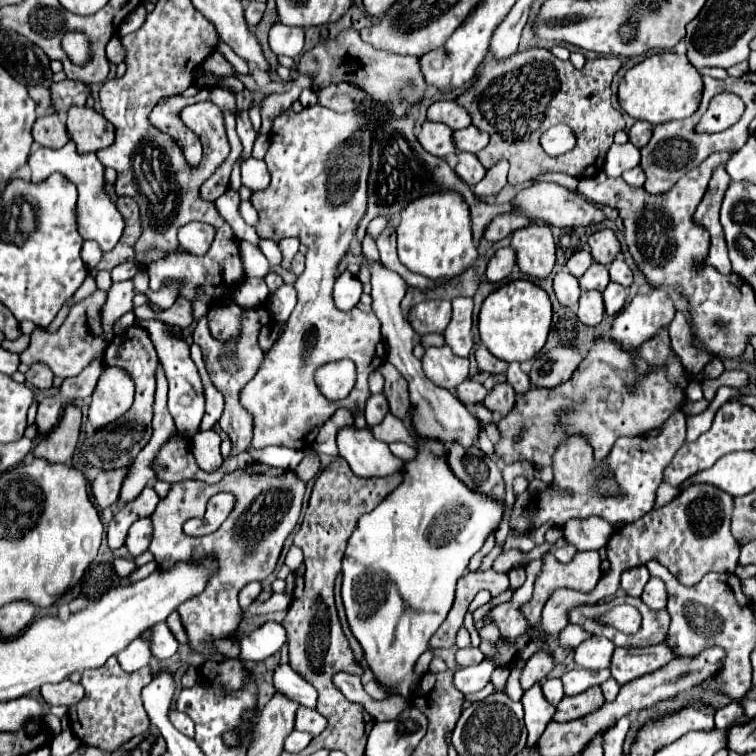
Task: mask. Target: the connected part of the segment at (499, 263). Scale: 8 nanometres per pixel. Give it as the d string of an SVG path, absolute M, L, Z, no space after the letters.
M500 248L488 262L488 270L486 270L486 278L492 284L498 284L502 280L506 280L512 272L516 264L516 256L512 248Z

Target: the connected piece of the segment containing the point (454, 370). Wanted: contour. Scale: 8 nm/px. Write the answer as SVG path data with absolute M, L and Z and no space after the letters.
M444 344L440 348L428 348L422 358L424 374L440 388L456 388L460 382L468 380L468 358L452 354Z

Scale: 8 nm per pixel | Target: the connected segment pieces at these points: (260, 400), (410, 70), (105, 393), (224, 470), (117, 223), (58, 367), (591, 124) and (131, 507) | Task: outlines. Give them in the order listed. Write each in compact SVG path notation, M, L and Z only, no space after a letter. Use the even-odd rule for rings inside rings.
M304 108L300 114L280 114L276 120L274 120L274 126L272 126L272 132L270 132L270 148L266 152L266 166L268 166L268 172L272 176L270 180L270 186L266 190L260 190L260 192L254 192L252 194L252 204L254 208L258 210L258 216L260 216L260 224L256 228L258 236L262 238L272 238L274 242L282 240L282 238L288 238L288 236L294 236L298 238L302 244L308 246L308 252L306 252L306 270L304 274L296 280L296 290L298 290L298 304L294 308L294 312L290 314L288 322L284 324L284 330L282 334L278 336L278 340L272 344L272 348L266 352L266 358L260 366L260 370L256 372L256 378L252 378L252 382L248 382L242 390L240 390L240 404L252 414L254 418L254 438L252 438L252 448L266 448L266 446L286 446L286 448L294 448L294 450L306 450L308 446L312 446L316 442L316 436L318 436L318 430L324 426L324 422L338 410L338 408L348 408L354 416L358 410L364 410L364 402L366 398L370 398L370 388L368 388L368 376L374 368L380 368L384 362L386 362L386 348L384 348L384 340L382 340L382 334L380 334L380 320L376 318L376 314L366 314L358 308L354 308L352 312L342 312L334 306L332 302L332 284L334 284L334 274L336 274L336 266L338 262L342 260L342 256L348 252L352 240L354 240L354 234L356 234L356 228L358 228L358 222L360 218L364 216L366 212L366 182L368 182L368 170L370 170L370 134L366 132L368 130L368 120L364 122L364 114L362 112L350 112L350 114L338 114L338 112L332 112L328 108ZM344 358L350 358L354 364L356 364L356 370L358 370L358 380L356 380L356 386L352 388L352 392L348 394L348 398L342 398L342 400L328 400L324 398L324 394L320 394L318 386L316 386L316 380L314 380L314 374L320 366L328 364L328 362L336 362L336 360L344 360Z
M342 30L334 40L308 50L298 64L298 70L302 74L314 76L314 88L326 88L328 84L346 80L362 88L374 100L384 102L384 106L388 106L388 110L398 116L404 116L408 110L418 106L426 92L426 82L422 78L416 56L400 56L376 50L364 44L356 30Z
M106 366L104 374L98 380L98 386L92 394L92 402L90 402L90 410L88 410L88 418L92 422L92 426L98 430L102 426L106 426L108 422L120 418L134 402L134 382L128 374L128 370L120 370L120 366Z
M174 434L160 450L158 458L156 458L156 476L164 482L182 482L182 480L202 480L208 484L216 484L222 478L238 469L239 467L252 464L254 460L248 453L242 453L236 457L232 457L222 463L222 466L214 472L204 472L198 468L192 450L190 450L190 440Z
M70 140L66 146L52 150L52 148L38 148L34 154L30 154L28 164L32 168L32 180L40 182L52 172L62 172L70 182L78 186L78 232L84 240L96 240L102 248L102 252L112 250L124 230L124 218L116 210L114 202L106 194L106 202L102 200L102 186L104 186L104 166L96 158L96 154L78 154L74 142Z
M96 290L90 298L72 306L70 314L66 316L64 324L58 328L56 334L44 334L42 328L36 328L32 332L30 346L20 354L20 360L28 366L38 364L38 362L46 364L58 378L68 378L68 376L80 374L82 368L88 366L90 360L96 358L98 354L102 354L106 348L106 340L104 340L102 328L100 328L100 312L102 312L104 300L106 300L106 292Z
M528 48L512 54L512 58L502 58L500 62L482 62L478 66L476 82L456 98L472 116L472 124L490 134L490 144L476 154L478 160L486 168L492 168L506 158L510 162L510 184L528 184L546 172L560 172L578 180L596 176L604 168L604 158L612 146L614 132L624 128L624 118L610 100L610 82L618 68L620 60L616 56L602 56L588 60L582 70L576 70L570 60L562 62L546 48ZM556 124L572 128L576 146L554 158L540 146L540 136Z
M146 486L136 500L124 504L124 506L112 516L112 522L108 524L108 534L106 534L106 538L108 538L110 550L116 550L116 548L124 546L128 528L130 528L136 520L150 516L158 502L160 502L160 496L156 494L156 490L152 490L152 486Z

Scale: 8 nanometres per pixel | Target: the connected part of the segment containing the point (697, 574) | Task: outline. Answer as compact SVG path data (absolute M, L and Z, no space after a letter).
M696 484L684 488L668 506L660 510L650 510L640 520L618 528L606 546L612 570L600 578L598 588L588 594L580 594L574 590L556 590L544 604L540 628L548 636L558 636L568 626L566 612L570 608L586 602L600 602L602 598L612 596L620 588L620 574L624 570L644 566L650 560L658 560L662 566L666 566L684 586L698 584L708 572L724 570L726 574L732 574L736 570L740 552L740 546L730 534L732 502L734 498L730 494L724 494L724 490L716 490L716 486Z

